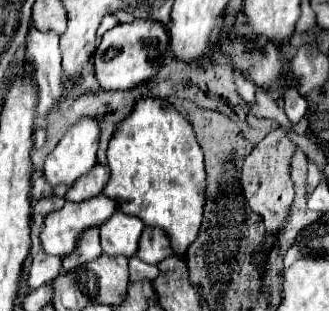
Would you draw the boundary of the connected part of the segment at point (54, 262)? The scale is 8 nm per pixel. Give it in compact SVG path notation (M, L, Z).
M40 251L30 263L28 287L38 289L40 285L50 283L52 277L56 277L56 273L60 273L60 257L54 257L54 255Z

